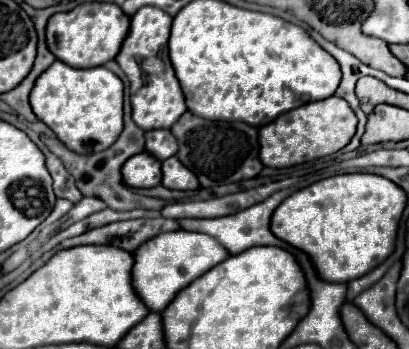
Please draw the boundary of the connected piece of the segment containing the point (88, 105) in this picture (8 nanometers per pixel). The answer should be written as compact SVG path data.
M55 60L37 80L29 94L35 116L77 154L107 150L123 132L123 82L105 66L77 70Z

